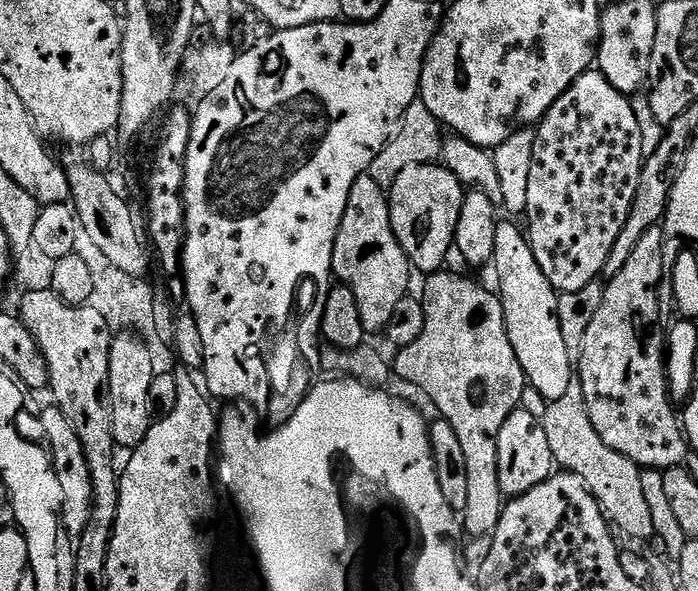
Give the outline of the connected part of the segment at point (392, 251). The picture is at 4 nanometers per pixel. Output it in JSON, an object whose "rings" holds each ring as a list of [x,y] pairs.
{"rings":[[[370,174],[359,176],[352,183],[350,198],[346,206],[346,214],[342,218],[340,229],[334,242],[332,266],[339,275],[341,272],[342,275],[348,276],[346,284],[356,296],[365,329],[369,333],[376,332],[379,328],[380,331],[387,329],[389,322],[392,321],[392,316],[401,307],[399,306],[400,299],[403,298],[404,291],[408,288],[408,268],[410,269],[410,261],[407,254],[402,250],[402,246],[392,229],[390,210],[388,209],[388,197],[385,189],[380,188],[378,182],[374,182],[374,178]]]}

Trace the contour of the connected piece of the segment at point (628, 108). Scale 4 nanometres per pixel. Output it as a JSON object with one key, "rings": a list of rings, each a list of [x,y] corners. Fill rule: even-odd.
{"rings":[[[589,70],[581,74],[558,97],[554,106],[550,106],[550,110],[544,115],[543,120],[539,121],[538,127],[535,129],[536,141],[533,142],[533,161],[530,162],[529,185],[526,189],[526,219],[528,218],[526,235],[538,266],[546,274],[546,278],[552,283],[552,287],[556,289],[557,293],[578,292],[600,276],[598,274],[607,266],[608,259],[614,256],[619,235],[626,226],[631,204],[634,202],[635,195],[638,194],[638,182],[646,159],[646,147],[644,148],[644,132],[640,129],[640,120],[636,117],[636,112],[628,100],[631,99],[625,93],[617,90],[600,71]]]}

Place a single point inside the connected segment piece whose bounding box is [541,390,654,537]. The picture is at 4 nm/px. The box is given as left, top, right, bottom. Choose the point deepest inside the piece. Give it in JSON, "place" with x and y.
{"place":[615,481]}

